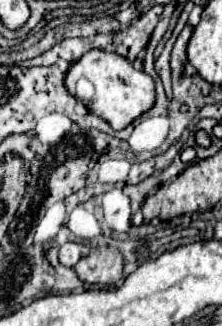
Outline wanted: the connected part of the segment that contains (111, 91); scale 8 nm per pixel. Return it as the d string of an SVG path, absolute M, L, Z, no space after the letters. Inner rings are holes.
M90 50L86 52L78 62L72 64L72 68L66 72L64 80L68 92L82 100L90 112L106 120L114 130L122 130L128 124L132 124L138 116L148 112L156 102L156 90L154 80L144 70L136 70L130 60L116 52L106 50ZM82 84L88 86L88 90L82 90Z

